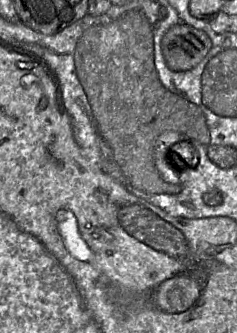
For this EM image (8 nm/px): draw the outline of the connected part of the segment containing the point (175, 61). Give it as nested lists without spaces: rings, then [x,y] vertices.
[[[179,22],[170,27],[161,41],[166,65],[172,71],[188,71],[198,65],[212,47],[202,30]]]

